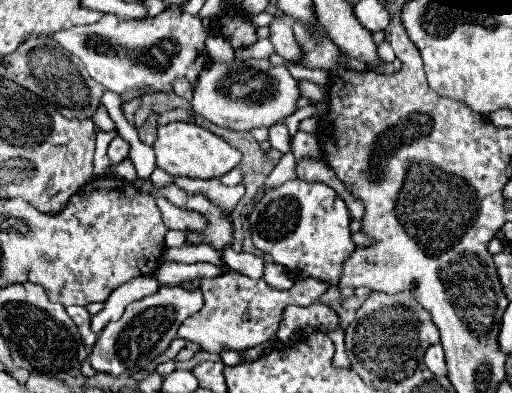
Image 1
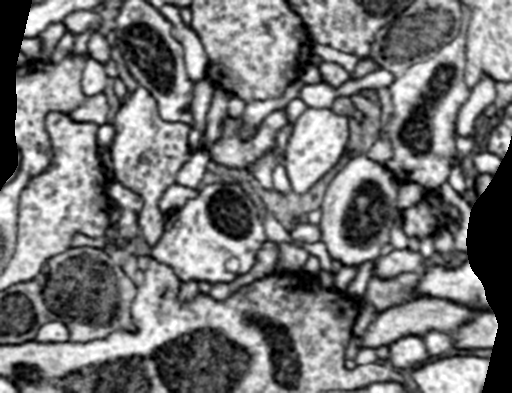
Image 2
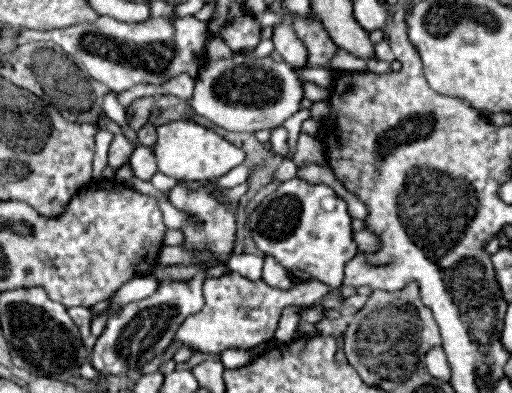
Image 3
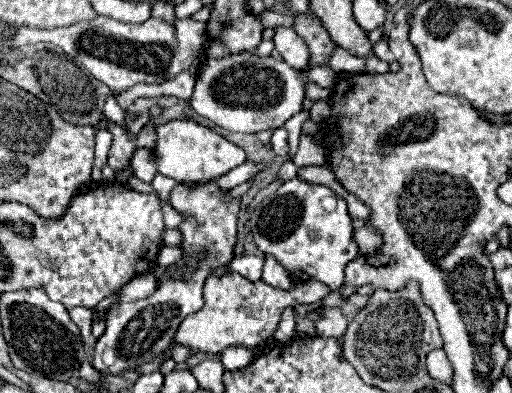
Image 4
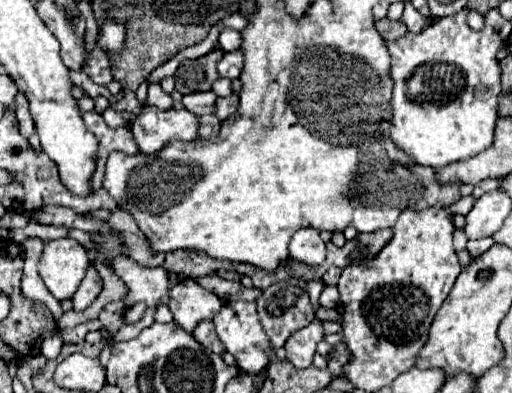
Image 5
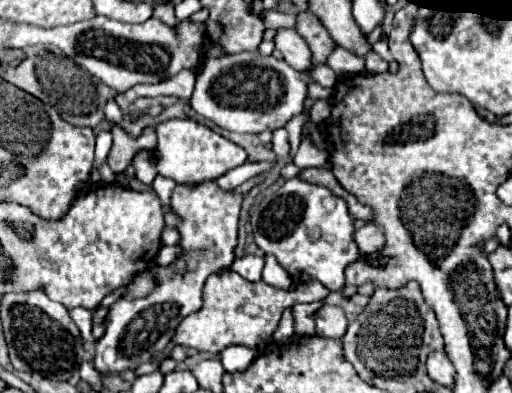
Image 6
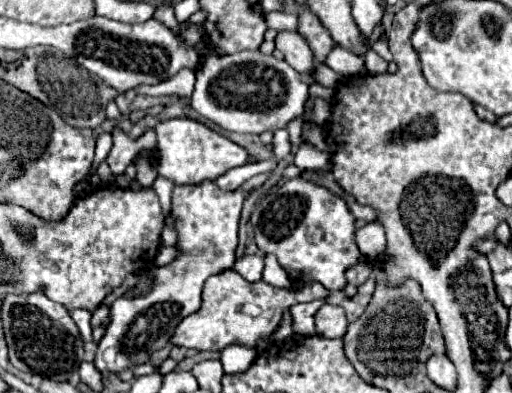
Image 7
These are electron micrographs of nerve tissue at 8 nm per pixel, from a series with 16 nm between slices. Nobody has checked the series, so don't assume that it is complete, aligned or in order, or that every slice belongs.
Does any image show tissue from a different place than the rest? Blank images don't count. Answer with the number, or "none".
5

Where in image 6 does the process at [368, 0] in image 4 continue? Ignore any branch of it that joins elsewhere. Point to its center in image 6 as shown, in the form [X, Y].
[368, 12]

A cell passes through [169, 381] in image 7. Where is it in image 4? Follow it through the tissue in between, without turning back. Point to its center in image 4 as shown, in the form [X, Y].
[179, 383]

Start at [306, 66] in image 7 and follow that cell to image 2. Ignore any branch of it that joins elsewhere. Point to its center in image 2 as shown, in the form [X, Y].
[407, 260]

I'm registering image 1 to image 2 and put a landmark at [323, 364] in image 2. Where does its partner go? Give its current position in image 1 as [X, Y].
[403, 91]

